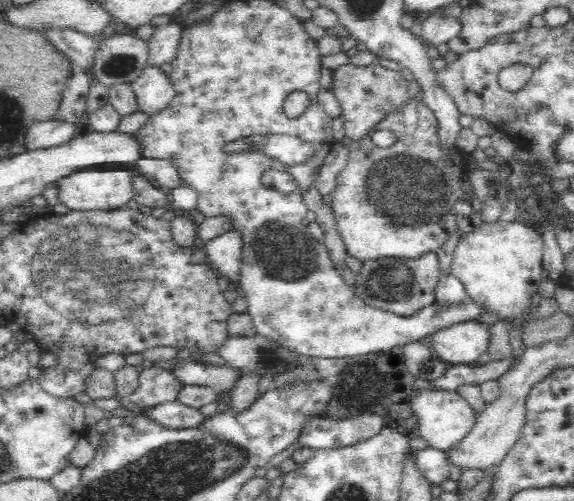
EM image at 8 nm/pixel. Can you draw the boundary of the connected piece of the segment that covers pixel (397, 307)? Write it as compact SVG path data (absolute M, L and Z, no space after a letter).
M426 251L416 258L366 258L361 263L360 273L354 279L352 289L354 287L353 294L366 305L406 317L435 304L435 293L442 273L434 251Z

